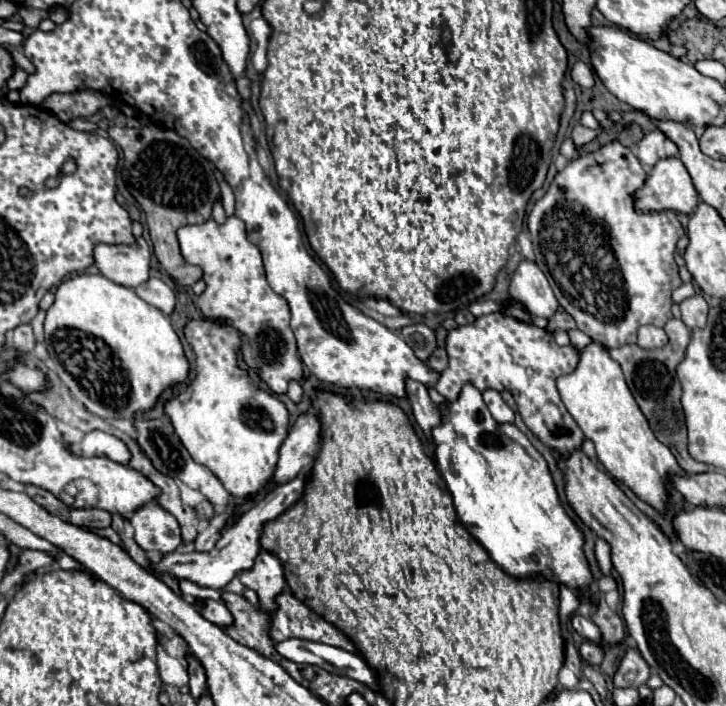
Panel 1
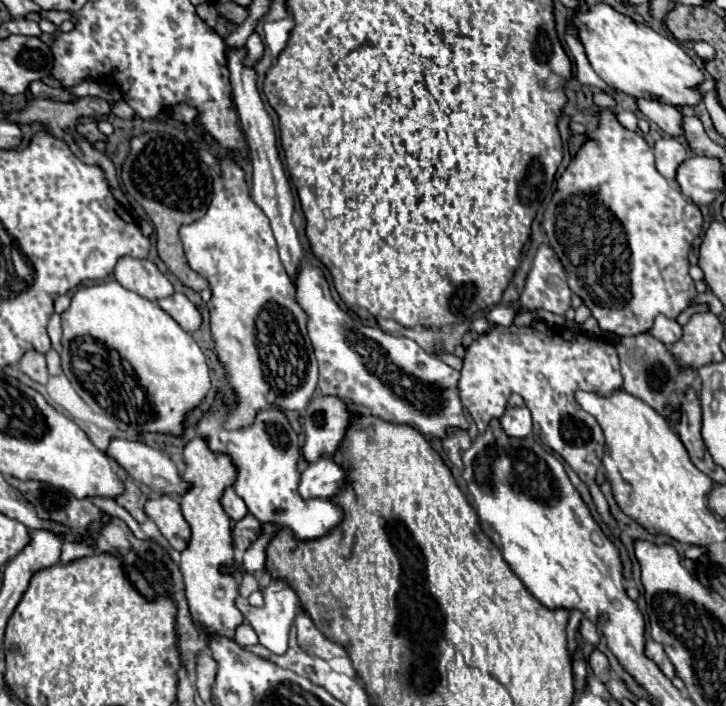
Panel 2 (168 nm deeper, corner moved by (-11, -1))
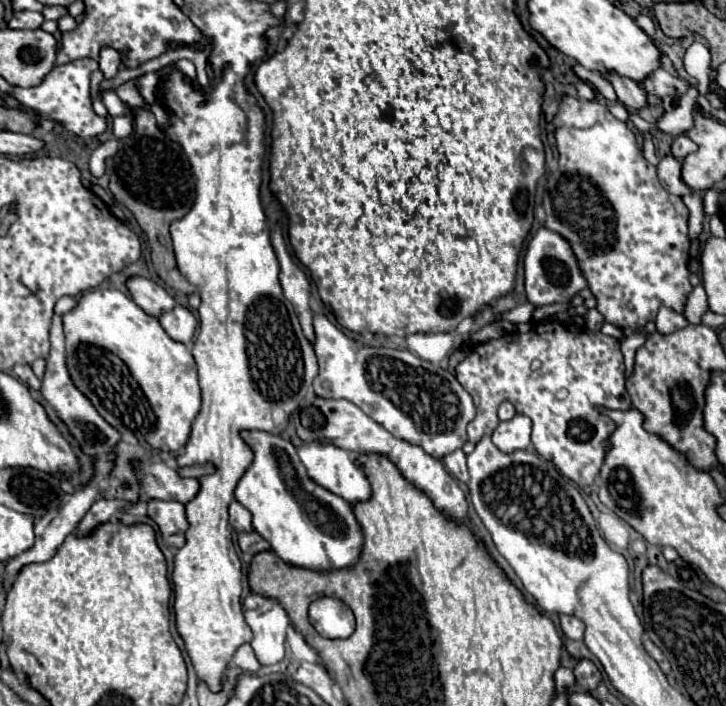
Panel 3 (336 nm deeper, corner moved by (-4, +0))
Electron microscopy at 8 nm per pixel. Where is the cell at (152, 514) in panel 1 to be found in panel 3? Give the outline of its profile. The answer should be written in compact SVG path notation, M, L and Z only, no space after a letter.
M149 499L147 501L147 515L159 525L165 545L175 547L175 549L185 545L185 531L189 527L189 523L185 519L185 505L183 503Z

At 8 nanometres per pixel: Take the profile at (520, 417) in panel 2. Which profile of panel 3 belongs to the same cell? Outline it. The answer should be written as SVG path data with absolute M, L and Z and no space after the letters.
M515 415L513 419L501 421L497 425L497 429L493 431L493 443L505 453L511 453L517 449L529 449L531 447L529 435L531 435L529 417Z

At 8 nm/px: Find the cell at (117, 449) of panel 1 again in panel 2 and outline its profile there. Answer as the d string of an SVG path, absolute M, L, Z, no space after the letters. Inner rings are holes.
M114 438L108 446L108 456L114 458L128 476L146 484L158 494L182 496L192 486L190 482L182 480L176 464L162 450L150 448L144 442L128 442ZM154 478L162 478L164 486L154 486Z

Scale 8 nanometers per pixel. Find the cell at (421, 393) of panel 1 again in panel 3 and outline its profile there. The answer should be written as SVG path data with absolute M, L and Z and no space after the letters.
M457 449L457 451L449 453L449 455L445 455L445 457L443 457L443 463L445 463L445 467L449 469L449 473L451 473L453 477L457 477L457 479L463 481L463 483L469 481L467 461L465 461L465 453L463 453L463 449Z

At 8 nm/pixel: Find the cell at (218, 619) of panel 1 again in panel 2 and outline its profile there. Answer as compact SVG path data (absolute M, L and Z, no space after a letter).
M244 622L242 626L238 626L234 640L236 640L236 644L242 646L242 648L258 644L258 636L256 636L256 632L252 630L252 626L248 626L248 622Z

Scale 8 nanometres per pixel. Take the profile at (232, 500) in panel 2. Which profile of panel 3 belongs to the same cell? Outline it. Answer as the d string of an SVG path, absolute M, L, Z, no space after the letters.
M231 501L229 503L229 523L237 531L249 531L249 529L253 529L253 525L251 525L251 513L239 501Z

